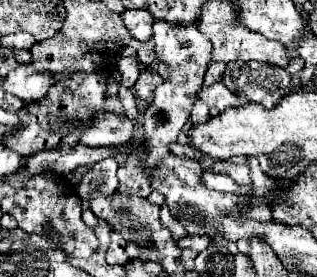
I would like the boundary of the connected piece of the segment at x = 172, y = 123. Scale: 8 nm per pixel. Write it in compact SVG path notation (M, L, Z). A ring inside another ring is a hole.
M156 21L154 23L154 43L156 43L156 55L158 55L160 61L164 61L170 67L170 75L168 75L166 83L156 87L154 101L148 107L148 111L144 113L142 133L144 133L144 139L146 139L146 153L130 155L126 159L126 165L118 169L118 181L120 181L118 191L122 191L122 195L138 195L138 197L144 197L144 199L152 191L150 179L146 177L144 169L154 167L158 161L162 161L170 153L168 145L176 141L180 129L188 121L190 109L192 109L192 103L194 103L194 95L202 89L204 73L206 73L206 69L212 61L210 39L206 39L206 35L202 35L196 25L172 27L170 23Z

